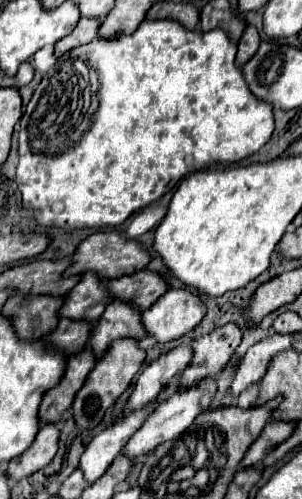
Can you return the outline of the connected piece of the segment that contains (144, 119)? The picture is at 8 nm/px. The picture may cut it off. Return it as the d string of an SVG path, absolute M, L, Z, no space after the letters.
M146 19L132 35L120 35L112 39L100 37L86 45L70 49L42 77L20 119L20 163L16 169L16 183L22 193L24 207L42 213L40 225L54 223L64 231L84 229L84 227L118 227L132 213L158 201L164 193L176 187L178 181L188 173L212 167L216 163L236 163L256 153L270 139L274 131L274 113L272 113L274 107L270 107L268 103L260 103L260 99L254 99L254 95L250 95L250 87L246 87L246 81L242 79L242 69L234 63L236 49L238 45L230 39L230 35L226 35L226 31L218 29L190 31L182 27L182 23L178 23L176 19L158 19L158 21Z

